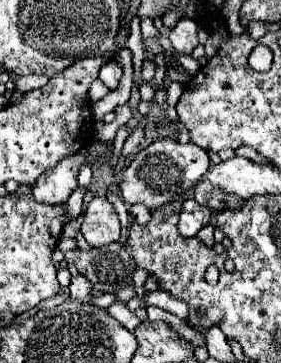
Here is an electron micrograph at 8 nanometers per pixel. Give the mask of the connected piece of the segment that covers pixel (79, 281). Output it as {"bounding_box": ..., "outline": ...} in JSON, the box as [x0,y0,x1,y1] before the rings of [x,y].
{"bounding_box":[70,275,92,301],"outline":[[[84,275],[72,277],[72,283],[70,283],[70,295],[72,295],[74,299],[78,299],[78,301],[90,299],[90,295],[92,295],[92,285],[90,285],[90,281],[88,281]]]}

